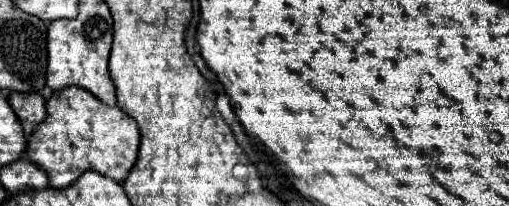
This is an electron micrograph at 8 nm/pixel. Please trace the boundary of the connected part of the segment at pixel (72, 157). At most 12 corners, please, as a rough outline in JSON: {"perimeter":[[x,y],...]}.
{"perimeter":[[82,87],[56,91],[26,157],[64,189],[124,183],[140,131]]}

